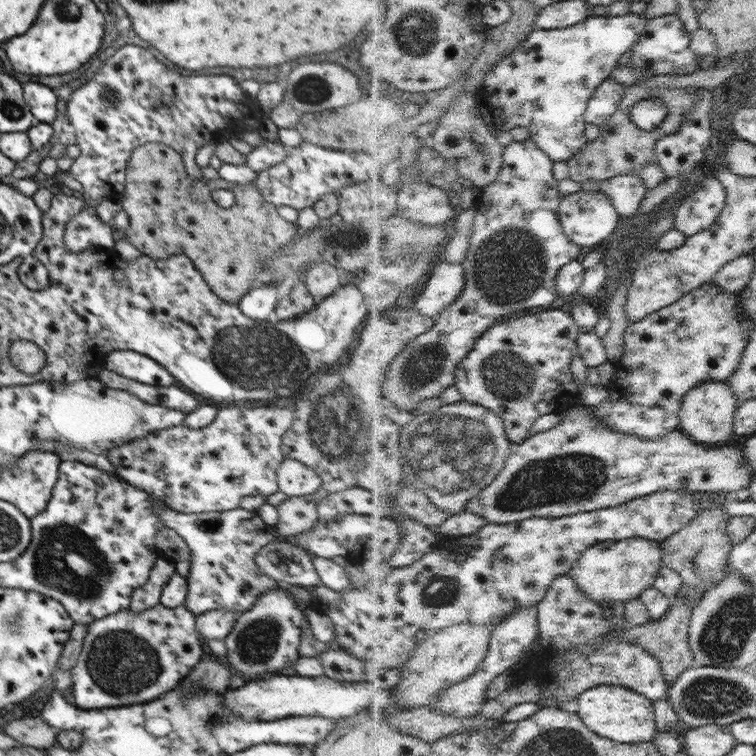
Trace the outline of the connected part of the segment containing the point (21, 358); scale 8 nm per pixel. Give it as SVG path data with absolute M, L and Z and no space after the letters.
M27 340L14 341L8 349L8 355L11 369L27 377L38 374L46 363L42 349Z

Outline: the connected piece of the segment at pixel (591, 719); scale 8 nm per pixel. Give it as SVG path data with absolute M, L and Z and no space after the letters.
M618 684L590 688L580 695L575 708L594 732L623 743L641 743L654 740L658 734L657 708L649 696Z

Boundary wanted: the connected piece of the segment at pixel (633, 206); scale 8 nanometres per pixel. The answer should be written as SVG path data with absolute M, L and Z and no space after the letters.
M622 173L602 182L602 190L606 191L624 216L636 216L650 192L643 175Z

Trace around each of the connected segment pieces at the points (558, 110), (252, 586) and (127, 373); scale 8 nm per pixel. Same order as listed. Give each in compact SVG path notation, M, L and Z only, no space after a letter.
M592 13L590 18L584 19L582 23L561 30L544 30L536 27L526 43L520 45L510 55L506 55L500 65L496 65L495 72L486 77L477 94L479 108L484 114L490 132L494 136L500 136L518 126L524 126L529 131L530 138L536 140L554 162L569 161L579 155L590 142L586 136L586 114L592 96L611 78L616 67L620 66L618 60L626 52L633 50L634 45L639 42L639 37L647 30L645 27L649 21L634 13L626 16L610 14L599 16Z
M164 506L156 510L156 515L190 548L192 558L184 606L196 616L210 610L245 613L254 606L258 596L282 587L281 582L258 571L256 554L263 546L281 537L275 526L265 526L255 511L238 507L226 512L184 514Z
M110 352L103 360L103 369L151 386L168 387L177 384L166 368L138 352Z

